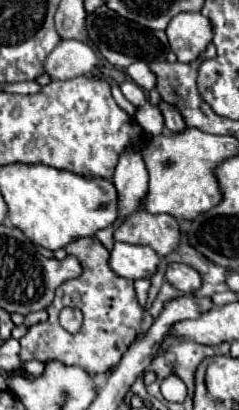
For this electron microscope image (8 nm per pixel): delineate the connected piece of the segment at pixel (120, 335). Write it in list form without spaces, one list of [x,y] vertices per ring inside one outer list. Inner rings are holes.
[[[80,238],[78,242],[66,246],[66,252],[80,258],[84,274],[76,280],[64,282],[56,290],[56,298],[48,308],[50,318],[42,324],[30,326],[28,334],[20,338],[20,362],[58,360],[66,366],[74,364],[90,376],[110,372],[120,362],[122,354],[126,352],[126,346],[136,340],[136,328],[142,322],[142,306],[136,300],[134,282],[112,272],[112,268],[108,266],[110,252],[94,238]],[[64,306],[74,306],[82,310],[84,324],[80,332],[70,334],[58,324],[58,314]]]

